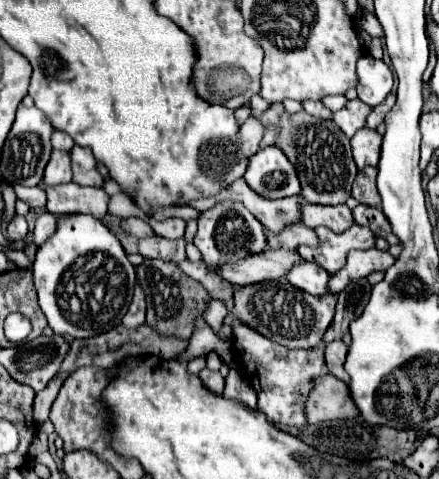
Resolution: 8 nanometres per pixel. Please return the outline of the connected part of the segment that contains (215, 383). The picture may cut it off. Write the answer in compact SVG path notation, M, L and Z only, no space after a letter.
M202 369L200 379L202 379L202 383L204 383L204 387L208 391L212 391L214 395L222 395L222 391L224 391L224 377L220 373L214 373L210 369Z

